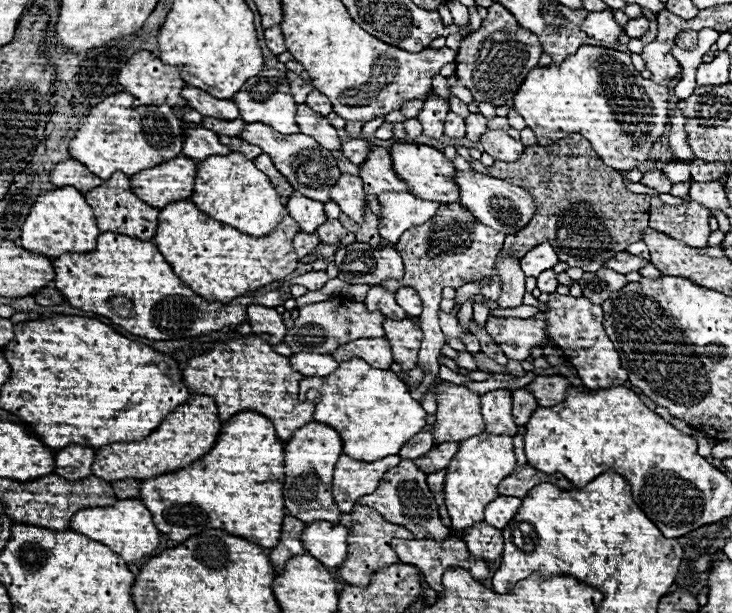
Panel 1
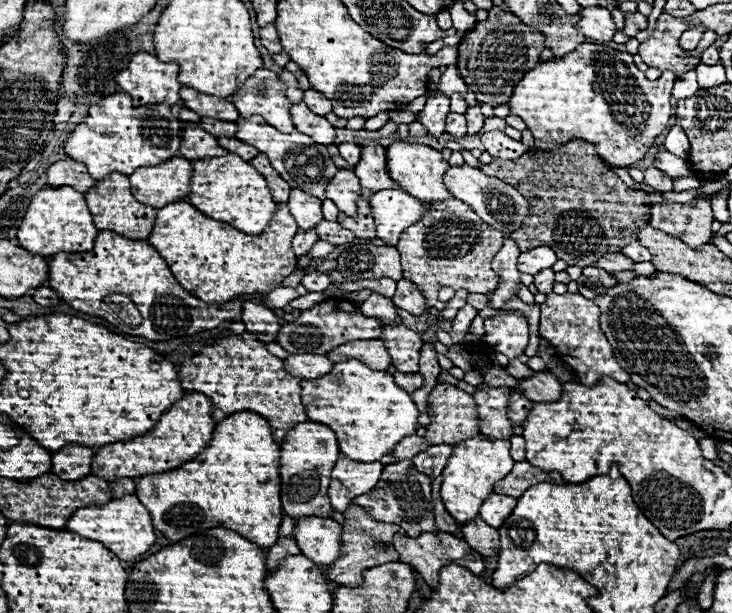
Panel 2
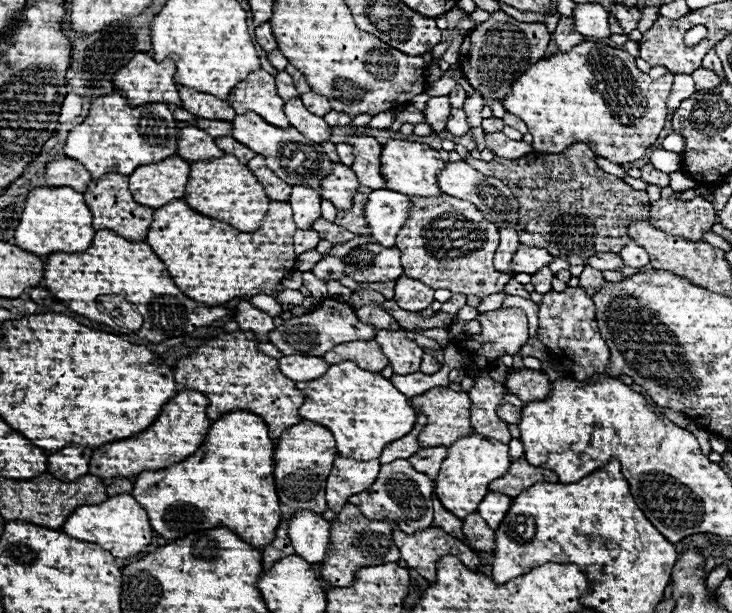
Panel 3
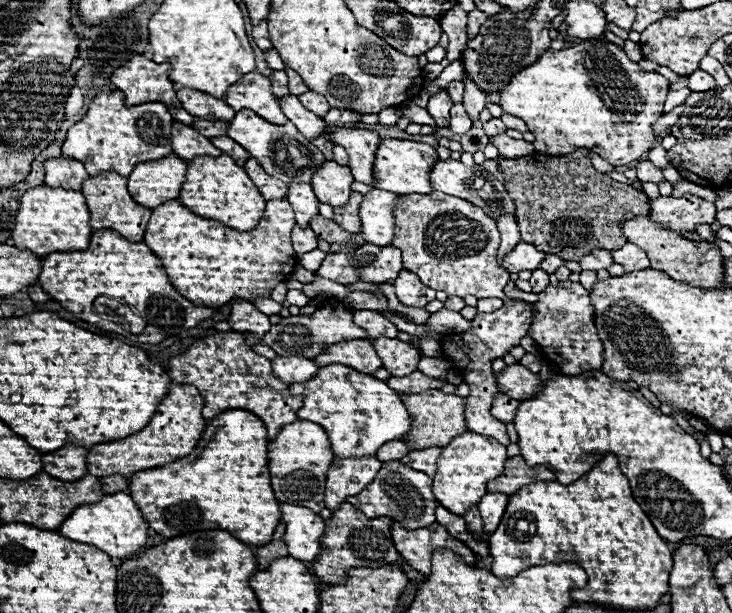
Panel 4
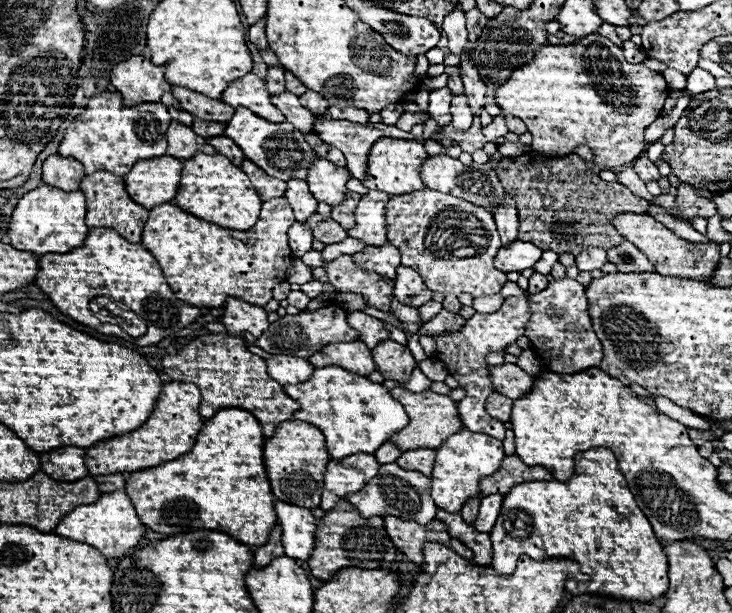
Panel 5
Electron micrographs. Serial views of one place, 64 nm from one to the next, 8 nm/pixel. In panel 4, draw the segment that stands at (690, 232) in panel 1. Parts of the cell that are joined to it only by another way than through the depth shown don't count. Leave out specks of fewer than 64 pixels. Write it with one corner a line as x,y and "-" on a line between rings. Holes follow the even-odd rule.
684,194
682,198
656,198
652,202
650,218
676,234
692,232
698,224
712,224
716,220
716,206
698,196

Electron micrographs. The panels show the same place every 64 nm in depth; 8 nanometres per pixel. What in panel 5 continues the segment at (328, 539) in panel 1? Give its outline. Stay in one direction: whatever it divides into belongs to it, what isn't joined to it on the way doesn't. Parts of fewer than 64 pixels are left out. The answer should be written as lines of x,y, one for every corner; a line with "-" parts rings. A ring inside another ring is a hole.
274,502
278,524
282,526
282,544
286,556
294,560
308,560
314,548
316,518
310,510
300,510
286,502

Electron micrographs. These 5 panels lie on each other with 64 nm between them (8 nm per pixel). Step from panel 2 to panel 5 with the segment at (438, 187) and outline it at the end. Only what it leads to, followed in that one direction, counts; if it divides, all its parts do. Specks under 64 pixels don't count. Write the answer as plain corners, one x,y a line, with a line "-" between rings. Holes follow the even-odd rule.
380,138
372,148
372,158
368,158
368,182
364,186
372,190
382,190
386,194
410,194
416,190
424,190
424,182
420,178
420,166
428,160
428,152
422,142
416,140
398,140
398,138

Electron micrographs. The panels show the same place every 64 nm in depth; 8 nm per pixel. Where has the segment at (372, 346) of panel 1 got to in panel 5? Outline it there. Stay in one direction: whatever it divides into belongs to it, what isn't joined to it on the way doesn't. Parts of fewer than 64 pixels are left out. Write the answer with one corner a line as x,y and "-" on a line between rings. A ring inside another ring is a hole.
362,340
354,342
336,342
324,346
320,352
310,356
310,362
316,368
324,366
344,366
354,374
372,374
376,370
376,362
372,358
370,348

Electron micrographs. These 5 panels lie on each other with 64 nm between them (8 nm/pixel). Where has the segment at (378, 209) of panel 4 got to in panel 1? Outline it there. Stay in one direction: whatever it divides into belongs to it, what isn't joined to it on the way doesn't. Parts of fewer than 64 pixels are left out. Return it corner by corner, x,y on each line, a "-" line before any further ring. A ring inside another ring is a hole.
384,194
378,200
382,204
380,236
392,244
398,242
402,232
432,220
440,210
440,202
422,200
412,194

